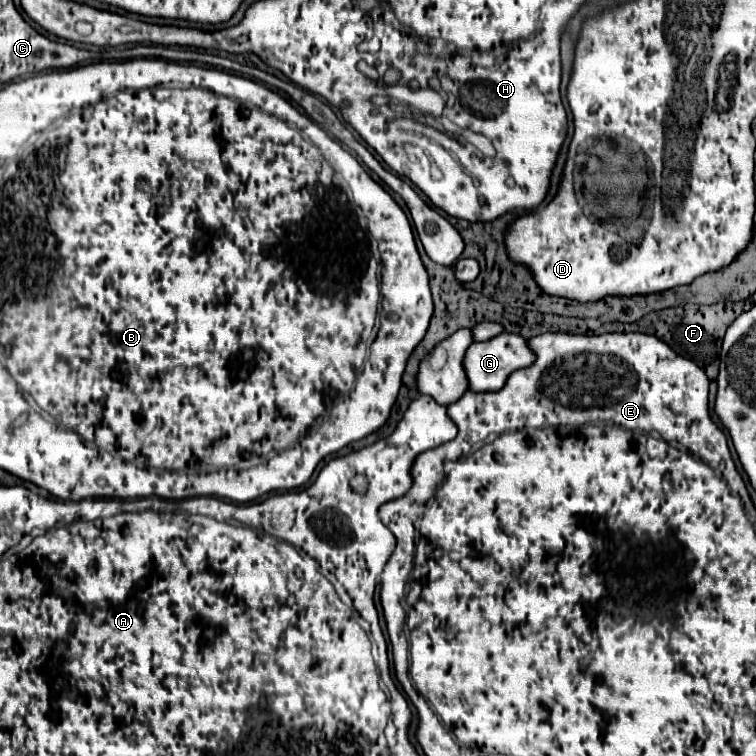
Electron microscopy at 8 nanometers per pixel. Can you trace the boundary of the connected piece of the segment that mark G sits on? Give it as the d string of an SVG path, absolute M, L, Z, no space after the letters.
M501 333L491 341L473 343L469 353L465 353L465 369L469 373L469 389L471 391L497 391L505 385L505 379L523 367L535 363L535 353L529 349L527 339L517 333Z

